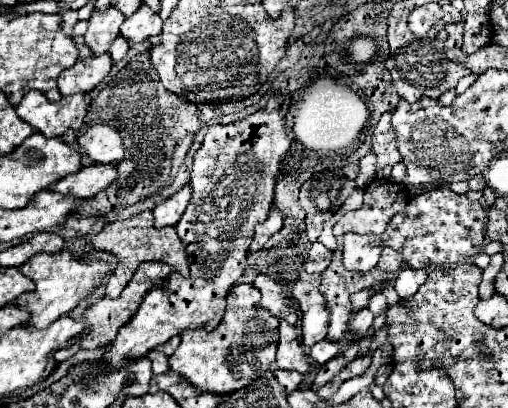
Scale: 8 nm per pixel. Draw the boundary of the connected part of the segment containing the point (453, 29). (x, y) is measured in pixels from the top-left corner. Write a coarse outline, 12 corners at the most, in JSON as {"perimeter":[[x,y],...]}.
{"perimeter":[[463,22],[448,24],[446,48],[462,48]]}

